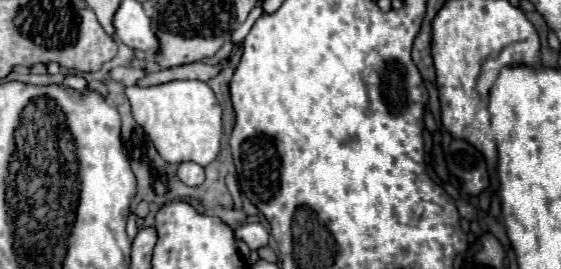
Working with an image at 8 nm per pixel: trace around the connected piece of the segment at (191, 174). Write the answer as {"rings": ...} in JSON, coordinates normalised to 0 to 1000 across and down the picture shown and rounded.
{"rings":[[[324,602],[317,617],[317,662],[332,691],[357,691],[364,677],[364,625],[346,602]]]}

